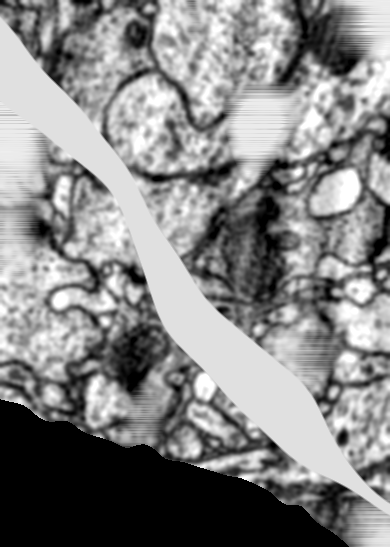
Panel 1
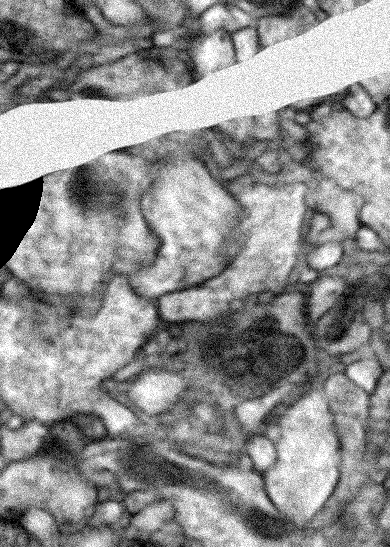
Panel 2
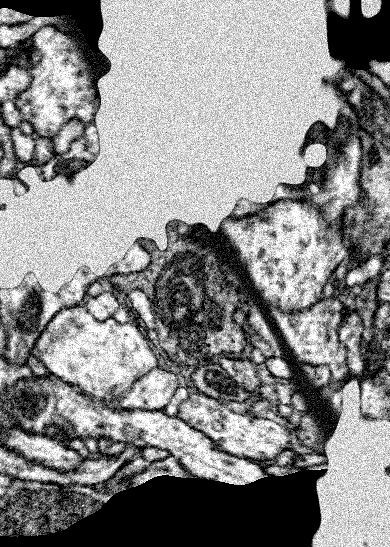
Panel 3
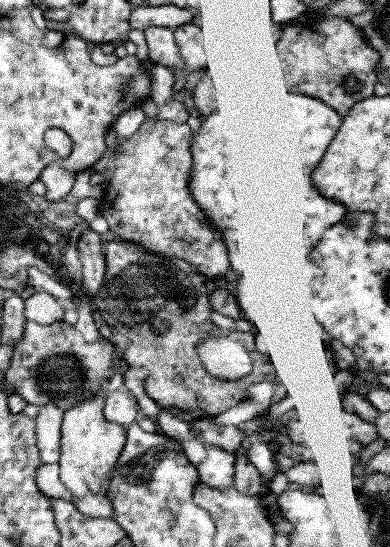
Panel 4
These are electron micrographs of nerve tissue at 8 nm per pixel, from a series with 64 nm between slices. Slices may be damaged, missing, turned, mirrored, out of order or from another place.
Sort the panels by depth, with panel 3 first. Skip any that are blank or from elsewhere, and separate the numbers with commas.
3, 2, 1, 4

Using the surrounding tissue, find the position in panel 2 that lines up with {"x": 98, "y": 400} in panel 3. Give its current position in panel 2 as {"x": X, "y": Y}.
{"x": 352, "y": 461}

